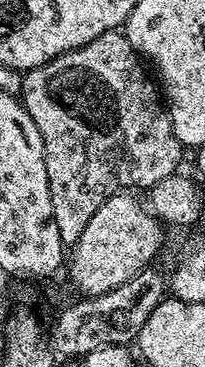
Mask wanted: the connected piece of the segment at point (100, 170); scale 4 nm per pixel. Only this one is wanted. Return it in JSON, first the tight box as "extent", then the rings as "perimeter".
{"extent":[20,31,184,247],"perimeter":[[[115,31],[100,35],[100,39],[92,39],[92,43],[88,43],[76,51],[68,51],[40,67],[25,70],[20,100],[22,106],[28,111],[28,115],[32,115],[32,123],[36,123],[36,131],[40,131],[40,139],[44,139],[44,167],[48,167],[48,191],[52,191],[52,219],[56,219],[56,231],[60,231],[63,246],[72,247],[76,243],[76,239],[80,239],[84,227],[88,227],[88,219],[92,219],[92,215],[96,215],[96,211],[100,211],[102,204],[113,193],[139,191],[138,189],[148,191],[153,185],[160,183],[160,179],[168,179],[168,175],[179,172],[181,165],[178,164],[182,161],[184,146],[180,143],[180,139],[176,139],[176,131],[172,131],[170,115],[160,96],[159,86],[157,89],[150,82],[145,68],[147,69],[147,66],[144,64],[143,58],[134,50],[132,43],[126,38],[125,32]]]}

